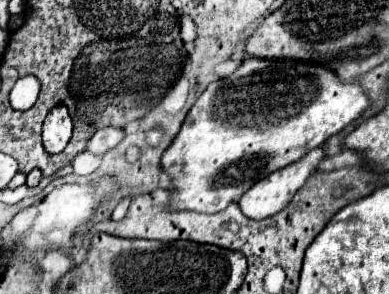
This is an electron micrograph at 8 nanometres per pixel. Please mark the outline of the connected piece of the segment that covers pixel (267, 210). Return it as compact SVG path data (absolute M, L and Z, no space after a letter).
M315 148L299 162L293 162L291 166L285 166L283 170L263 178L263 182L251 186L251 190L247 190L247 194L243 194L239 200L243 214L255 220L263 220L287 208L295 192L299 192L299 188L317 172L317 166L323 158L325 150Z

